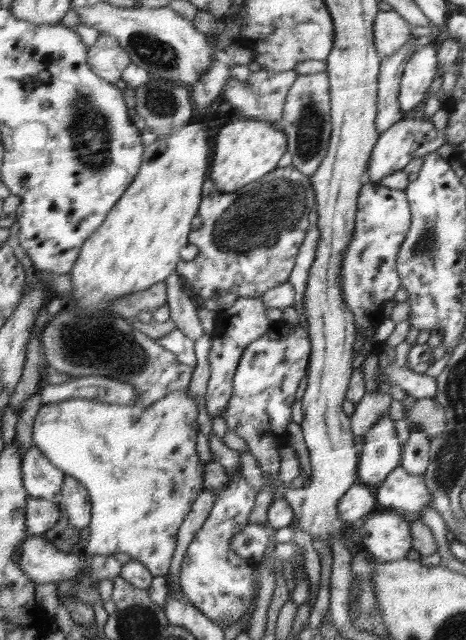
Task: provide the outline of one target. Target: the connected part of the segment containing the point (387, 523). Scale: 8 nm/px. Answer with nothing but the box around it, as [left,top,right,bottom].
[361,512,412,562]

